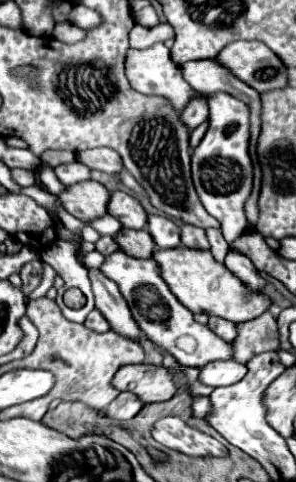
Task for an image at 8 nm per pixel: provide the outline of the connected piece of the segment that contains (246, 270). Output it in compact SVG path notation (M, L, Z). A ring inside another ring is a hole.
M230 251L230 253L228 253L228 259L224 261L224 265L248 287L250 293L254 293L254 291L256 291L256 293L262 293L262 289L266 287L264 277L254 269L254 265L250 263L248 257Z

